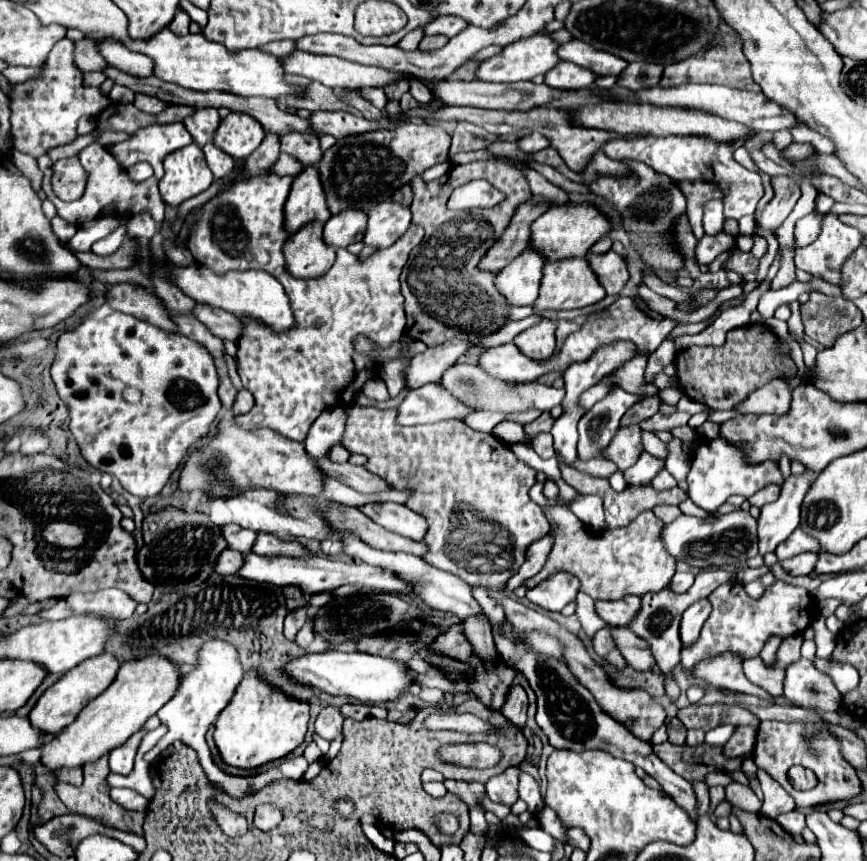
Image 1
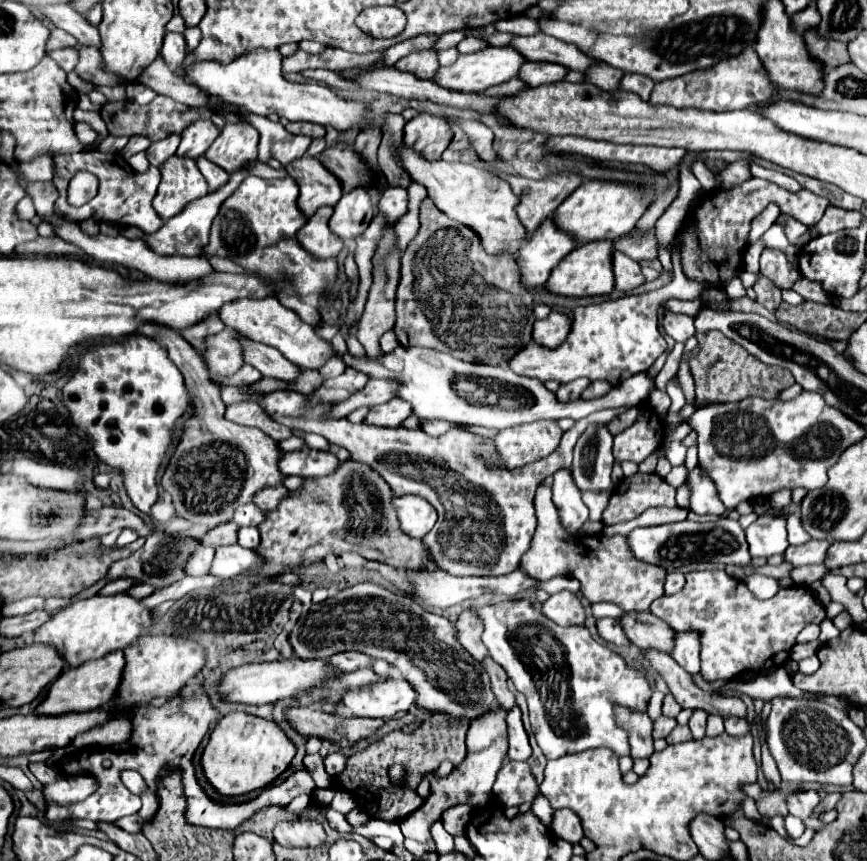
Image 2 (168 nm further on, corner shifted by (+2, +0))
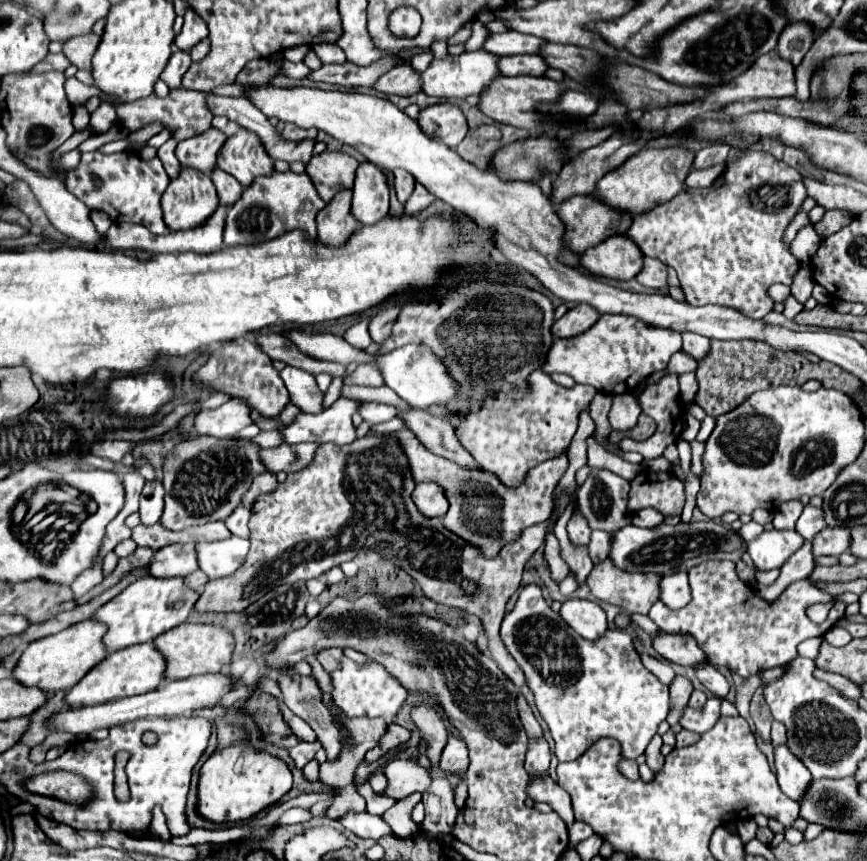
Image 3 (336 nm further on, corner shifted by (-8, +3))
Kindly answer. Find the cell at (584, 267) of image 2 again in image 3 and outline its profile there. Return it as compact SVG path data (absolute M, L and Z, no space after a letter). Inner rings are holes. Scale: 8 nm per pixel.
M612 235L600 245L584 251L580 261L584 263L584 269L598 277L630 281L640 273L642 257L642 251L632 239Z

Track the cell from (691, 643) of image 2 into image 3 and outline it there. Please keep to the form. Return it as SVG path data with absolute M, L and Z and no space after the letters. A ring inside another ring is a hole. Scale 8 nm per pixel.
M710 665L708 667L700 667L700 671L696 671L696 675L698 675L698 679L702 681L702 685L710 693L714 693L720 699L726 699L730 683L726 681L726 677L716 667L710 667Z

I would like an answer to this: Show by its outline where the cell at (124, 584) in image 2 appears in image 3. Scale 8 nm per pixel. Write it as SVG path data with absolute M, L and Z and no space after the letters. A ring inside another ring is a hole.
M172 543L162 547L152 561L150 573L156 577L176 577L176 575L190 575L198 569L196 555L192 555L194 543Z

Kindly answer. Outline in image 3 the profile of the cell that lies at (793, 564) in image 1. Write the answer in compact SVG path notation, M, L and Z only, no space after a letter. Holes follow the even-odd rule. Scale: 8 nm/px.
M826 527L812 539L814 557L840 555L850 547L850 527Z

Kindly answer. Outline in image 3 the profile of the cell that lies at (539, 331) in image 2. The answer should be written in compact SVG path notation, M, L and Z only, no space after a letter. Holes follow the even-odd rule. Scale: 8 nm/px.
M578 305L552 325L552 333L554 333L554 337L576 337L576 335L588 331L598 321L598 317L600 317L600 313L594 307Z

